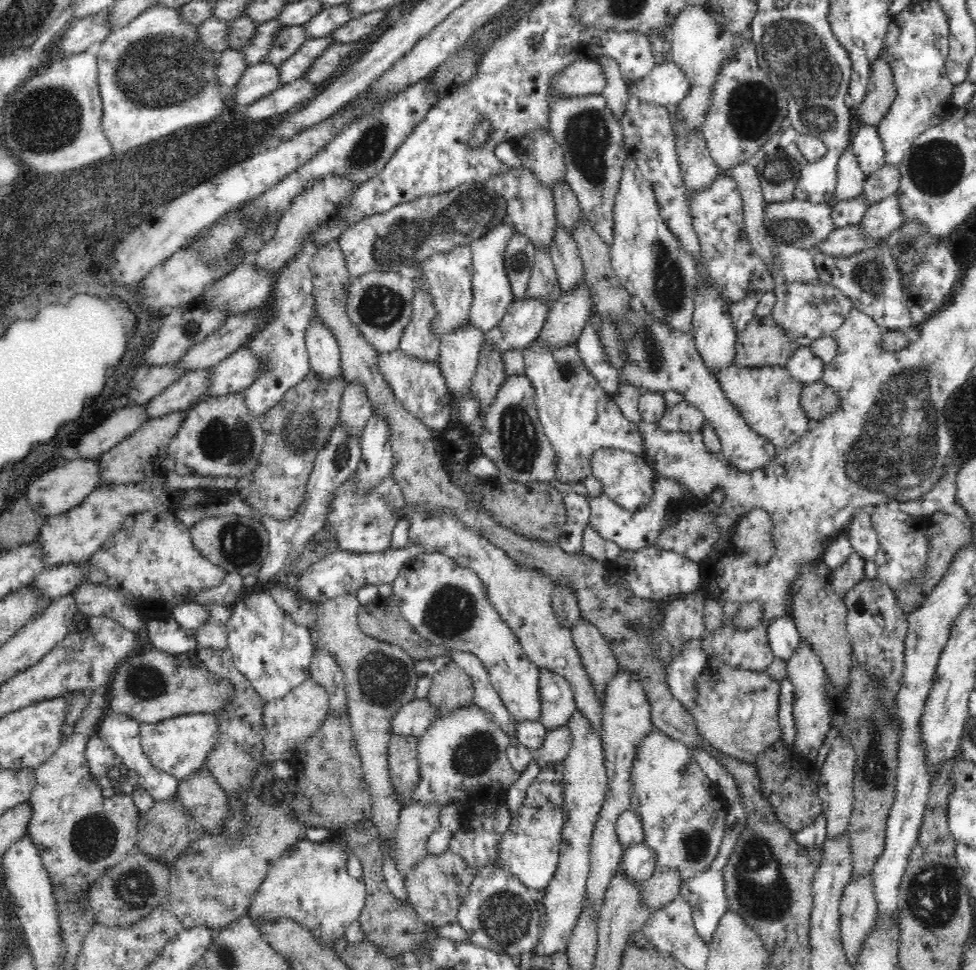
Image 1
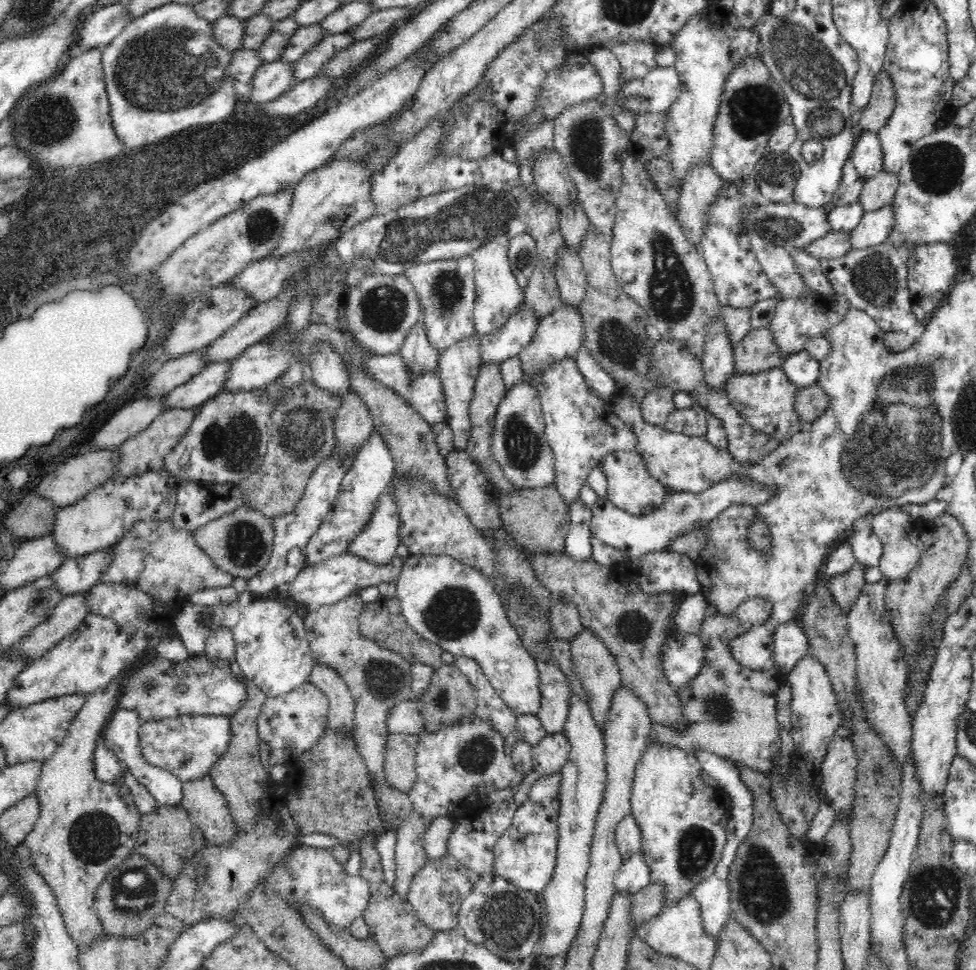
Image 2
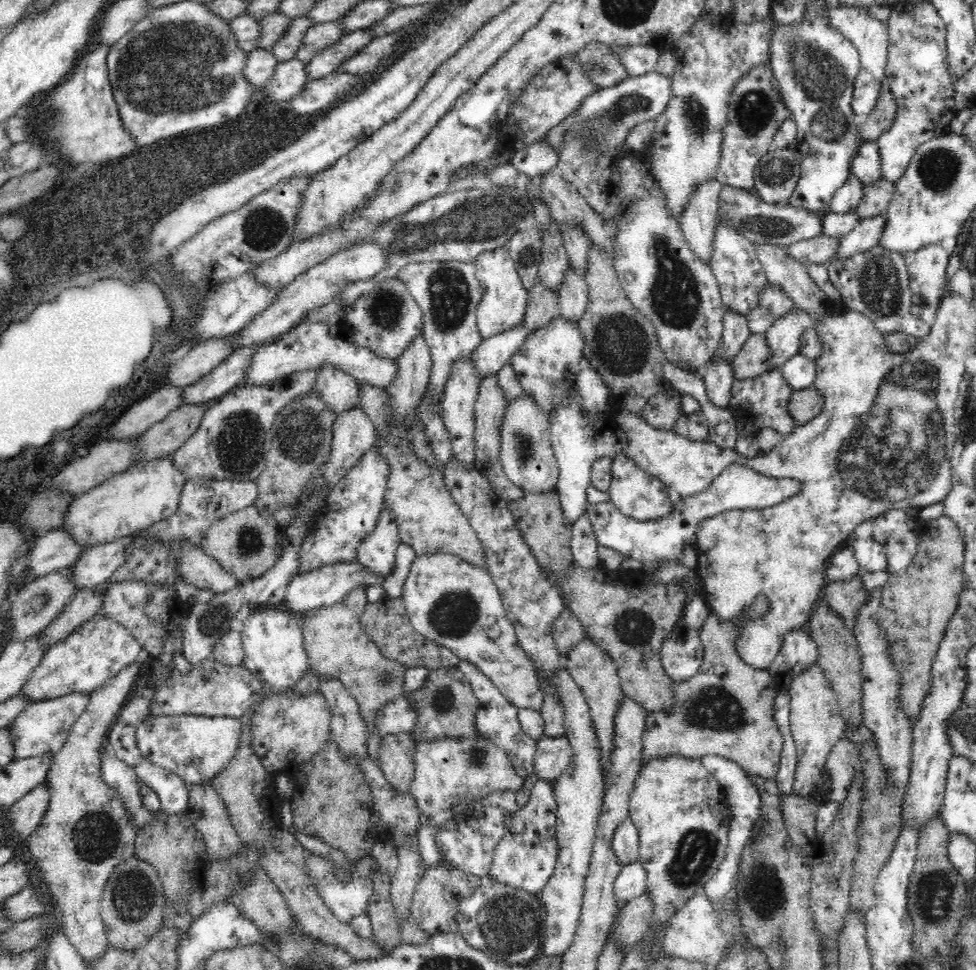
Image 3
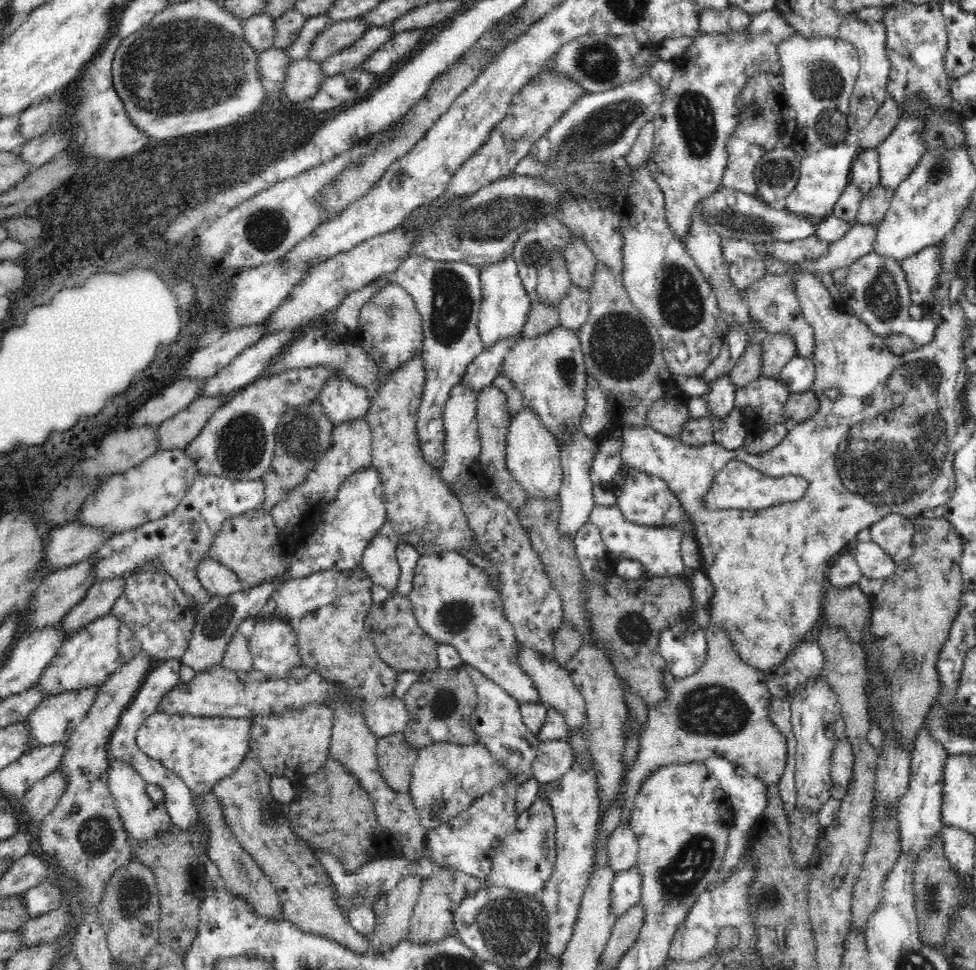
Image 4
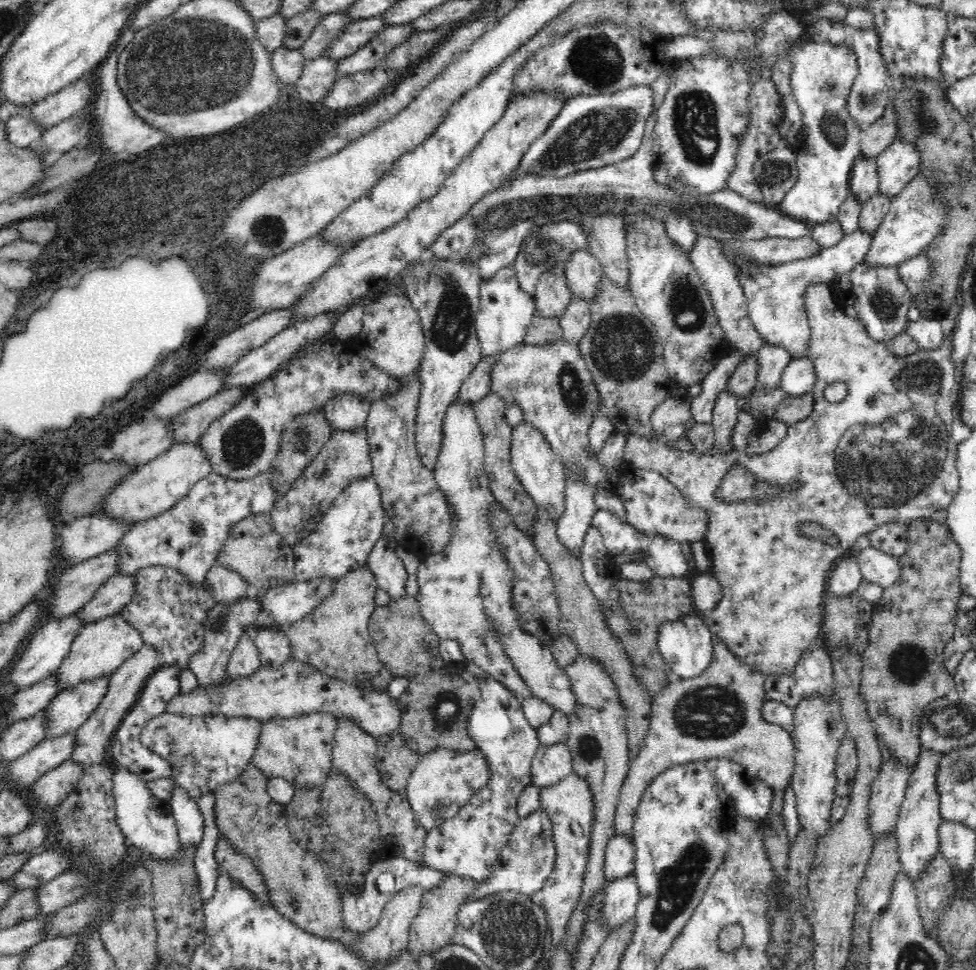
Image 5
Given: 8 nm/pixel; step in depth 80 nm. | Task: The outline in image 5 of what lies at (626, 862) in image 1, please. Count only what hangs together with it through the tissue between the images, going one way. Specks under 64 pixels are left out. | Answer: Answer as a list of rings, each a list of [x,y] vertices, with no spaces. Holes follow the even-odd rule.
[[[633,872],[626,878],[609,882],[601,911],[601,922],[608,934],[635,917],[639,901],[639,887]]]

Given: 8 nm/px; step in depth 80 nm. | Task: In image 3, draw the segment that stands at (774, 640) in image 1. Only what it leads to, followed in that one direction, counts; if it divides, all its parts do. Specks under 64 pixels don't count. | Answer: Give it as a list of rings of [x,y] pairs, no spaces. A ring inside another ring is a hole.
[[[792,629],[785,634],[780,652],[768,672],[778,692],[790,690],[794,675],[818,660],[817,644],[804,629]]]

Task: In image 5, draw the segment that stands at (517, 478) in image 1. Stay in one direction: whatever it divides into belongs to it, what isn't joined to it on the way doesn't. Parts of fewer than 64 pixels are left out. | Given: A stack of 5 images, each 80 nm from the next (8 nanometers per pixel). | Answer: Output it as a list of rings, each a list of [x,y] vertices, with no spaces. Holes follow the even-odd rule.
[[[522,422],[520,426],[513,428],[511,462],[512,469],[535,504],[544,505],[548,514],[558,520],[565,513],[565,468],[544,434],[528,422]]]

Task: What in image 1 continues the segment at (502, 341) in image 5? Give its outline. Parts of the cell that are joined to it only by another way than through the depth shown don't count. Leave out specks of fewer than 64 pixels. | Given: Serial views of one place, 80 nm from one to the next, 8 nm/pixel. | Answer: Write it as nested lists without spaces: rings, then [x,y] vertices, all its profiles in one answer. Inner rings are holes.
[[[502,222],[494,228],[488,229],[486,234],[470,244],[474,271],[471,282],[473,299],[469,317],[471,318],[470,323],[484,333],[492,330],[501,321],[506,314],[506,308],[514,302],[512,285],[505,269],[505,250],[513,234],[512,226]]]

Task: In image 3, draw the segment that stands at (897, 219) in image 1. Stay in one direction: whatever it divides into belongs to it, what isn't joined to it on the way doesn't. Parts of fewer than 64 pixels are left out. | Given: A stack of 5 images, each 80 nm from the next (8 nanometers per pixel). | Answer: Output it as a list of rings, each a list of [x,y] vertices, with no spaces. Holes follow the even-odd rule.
[[[882,212],[872,218],[859,220],[858,225],[848,234],[840,238],[840,248],[836,258],[843,261],[845,258],[853,257],[856,253],[866,252],[878,246],[882,232],[887,224],[887,214]]]

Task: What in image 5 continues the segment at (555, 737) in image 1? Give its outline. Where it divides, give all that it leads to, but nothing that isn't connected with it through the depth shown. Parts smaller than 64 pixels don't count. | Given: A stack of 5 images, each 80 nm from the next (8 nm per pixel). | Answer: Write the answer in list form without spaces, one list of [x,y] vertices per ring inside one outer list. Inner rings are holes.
[[[565,742],[539,745],[531,762],[531,784],[542,790],[566,778],[572,771],[572,753]]]

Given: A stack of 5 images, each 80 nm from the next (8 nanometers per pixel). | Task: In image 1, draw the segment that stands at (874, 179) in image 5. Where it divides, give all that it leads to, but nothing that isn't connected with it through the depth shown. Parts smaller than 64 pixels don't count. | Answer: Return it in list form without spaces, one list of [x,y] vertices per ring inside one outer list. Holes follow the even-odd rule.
[[[860,124],[855,136],[851,138],[850,145],[861,171],[867,177],[886,164],[884,143],[876,125]]]

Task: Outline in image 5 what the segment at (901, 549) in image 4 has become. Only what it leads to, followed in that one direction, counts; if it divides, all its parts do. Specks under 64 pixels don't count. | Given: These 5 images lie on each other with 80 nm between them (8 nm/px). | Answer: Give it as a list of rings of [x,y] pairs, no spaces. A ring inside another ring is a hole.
[[[890,521],[869,533],[871,546],[900,559],[908,547],[908,525]]]

